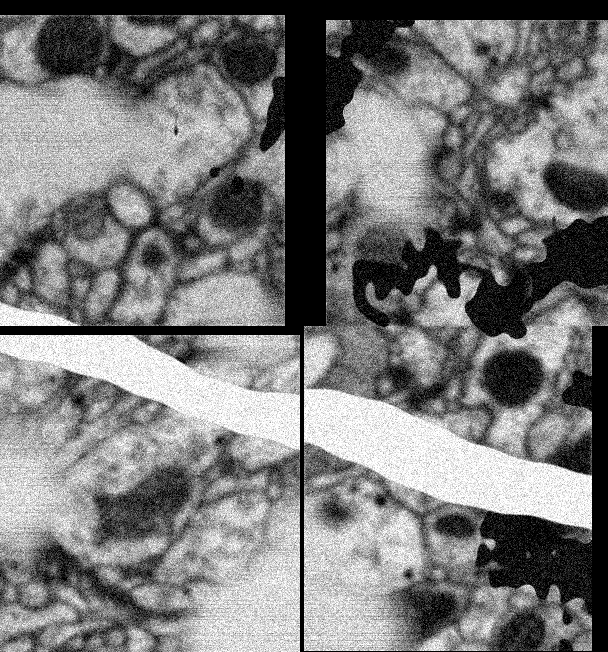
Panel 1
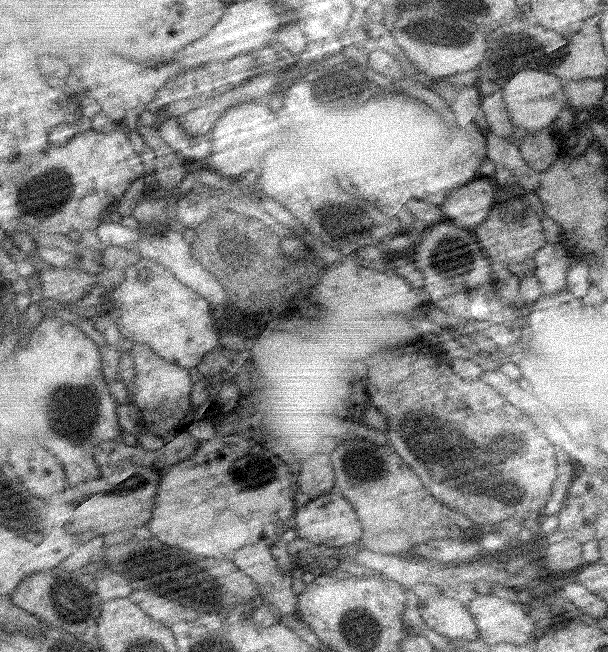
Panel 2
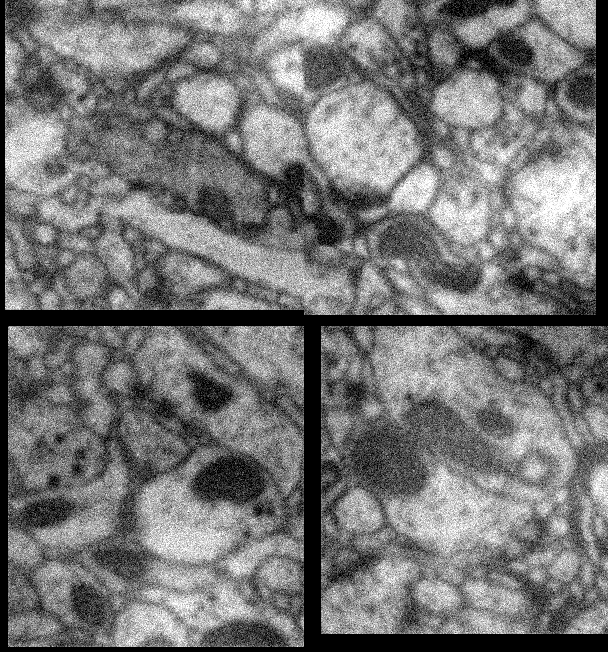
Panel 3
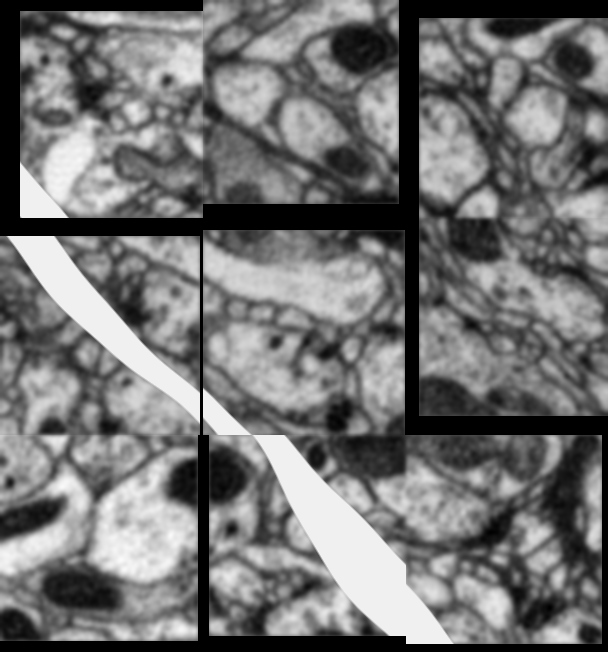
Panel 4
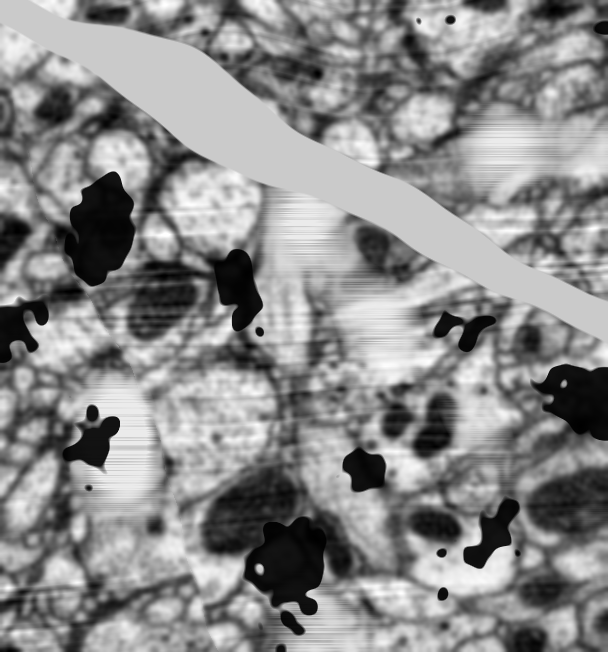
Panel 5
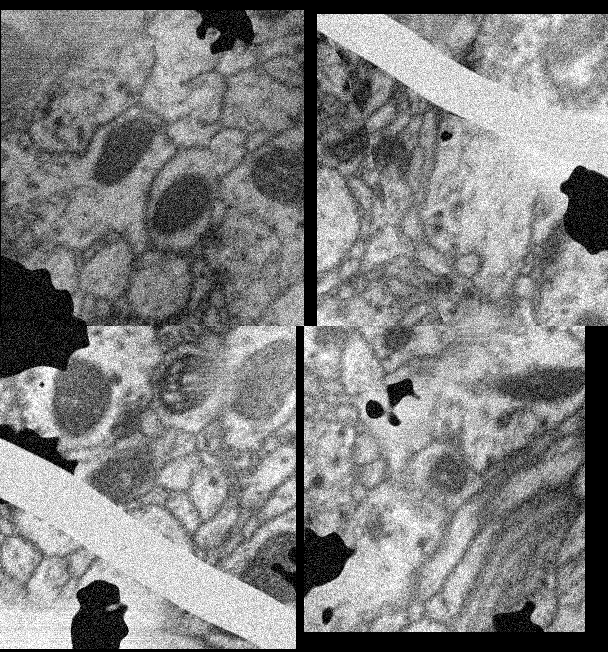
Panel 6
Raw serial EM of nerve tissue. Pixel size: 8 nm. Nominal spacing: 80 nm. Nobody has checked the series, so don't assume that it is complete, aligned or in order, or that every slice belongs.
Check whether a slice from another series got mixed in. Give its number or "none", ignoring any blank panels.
6

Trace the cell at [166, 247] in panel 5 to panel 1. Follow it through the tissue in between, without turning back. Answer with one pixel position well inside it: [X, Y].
[133, 208]

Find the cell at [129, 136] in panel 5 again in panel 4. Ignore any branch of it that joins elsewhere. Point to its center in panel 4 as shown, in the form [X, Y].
[536, 117]

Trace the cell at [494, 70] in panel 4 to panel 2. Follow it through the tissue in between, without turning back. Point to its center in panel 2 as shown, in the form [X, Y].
[465, 101]

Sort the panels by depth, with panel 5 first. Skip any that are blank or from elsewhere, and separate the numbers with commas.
5, 3, 4, 2, 1

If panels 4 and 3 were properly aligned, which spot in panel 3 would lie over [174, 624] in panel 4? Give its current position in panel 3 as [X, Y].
[231, 608]

